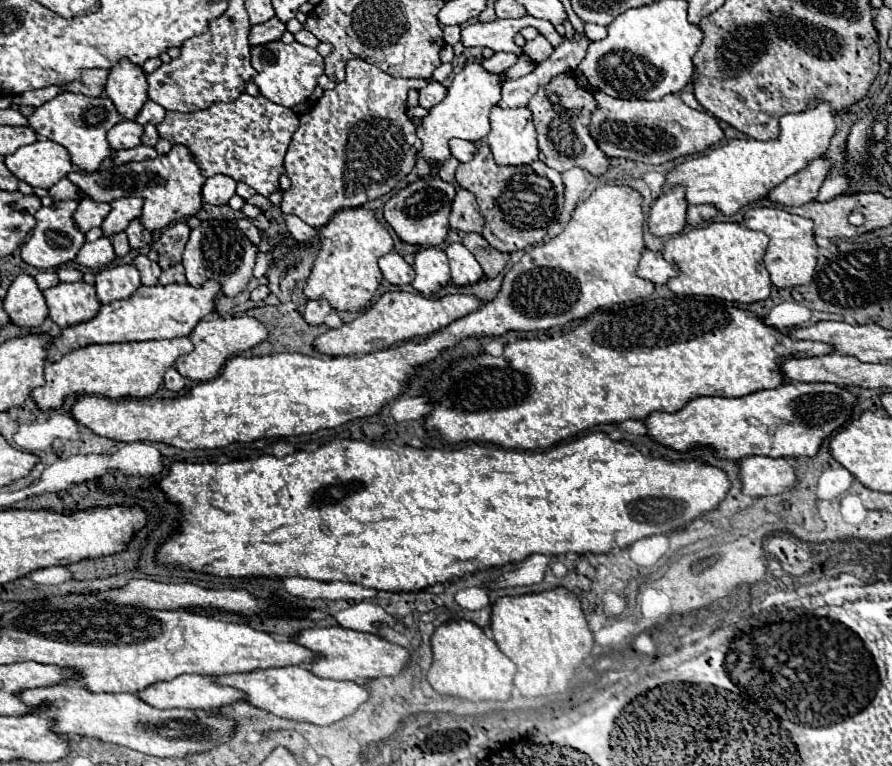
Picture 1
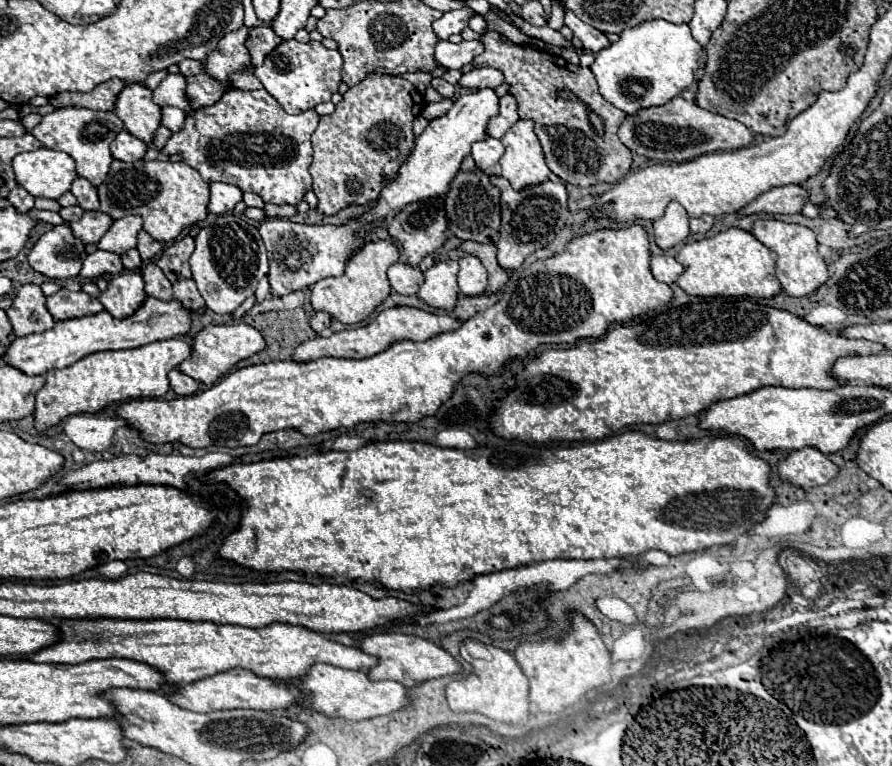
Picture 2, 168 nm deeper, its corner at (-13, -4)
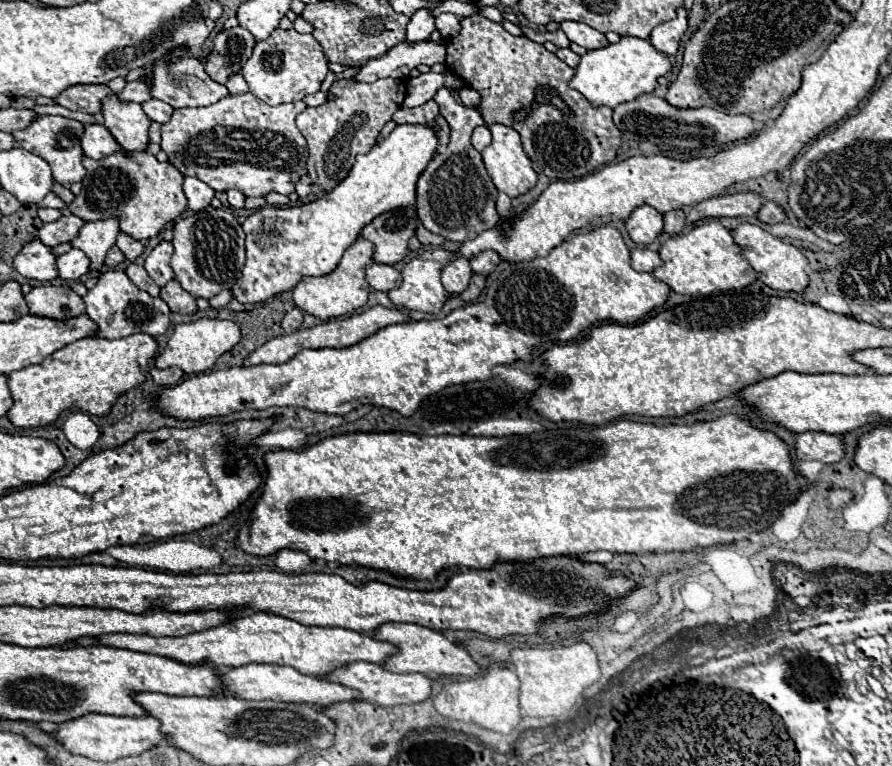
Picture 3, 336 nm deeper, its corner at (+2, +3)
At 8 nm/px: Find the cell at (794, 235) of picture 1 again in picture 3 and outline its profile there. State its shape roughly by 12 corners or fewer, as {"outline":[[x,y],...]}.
{"outline":[[754,224],[734,242],[774,290],[802,292],[808,260],[792,244]]}

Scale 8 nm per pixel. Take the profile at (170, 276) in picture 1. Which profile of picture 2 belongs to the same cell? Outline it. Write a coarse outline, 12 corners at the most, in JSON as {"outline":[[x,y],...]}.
{"outline":[[193,279],[173,285],[173,297],[187,309],[201,311],[203,297]]}

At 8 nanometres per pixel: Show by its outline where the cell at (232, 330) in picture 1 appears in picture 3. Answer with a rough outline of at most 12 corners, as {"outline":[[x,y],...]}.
{"outline":[[230,320],[178,324],[156,368],[212,370],[240,340]]}

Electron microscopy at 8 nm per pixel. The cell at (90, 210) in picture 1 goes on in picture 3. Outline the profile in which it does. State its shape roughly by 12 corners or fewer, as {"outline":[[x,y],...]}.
{"outline":[[72,214],[44,224],[38,238],[46,246],[72,242],[84,220]]}

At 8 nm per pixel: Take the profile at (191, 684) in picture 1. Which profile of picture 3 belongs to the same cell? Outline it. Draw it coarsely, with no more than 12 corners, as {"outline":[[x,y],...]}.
{"outline":[[246,664],[222,674],[224,696],[326,708],[360,692],[292,666]]}

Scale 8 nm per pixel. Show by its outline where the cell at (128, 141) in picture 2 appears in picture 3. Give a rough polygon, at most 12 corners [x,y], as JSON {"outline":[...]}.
{"outline":[[92,124],[82,136],[84,156],[100,160],[118,150],[106,126]]}

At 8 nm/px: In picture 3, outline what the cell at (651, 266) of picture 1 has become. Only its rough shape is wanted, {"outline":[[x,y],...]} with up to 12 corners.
{"outline":[[646,246],[632,250],[632,268],[652,272],[660,264],[658,252]]}

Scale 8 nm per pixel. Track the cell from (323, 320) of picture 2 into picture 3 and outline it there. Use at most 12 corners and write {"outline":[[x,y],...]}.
{"outline":[[286,312],[280,324],[286,334],[300,330],[304,312]]}

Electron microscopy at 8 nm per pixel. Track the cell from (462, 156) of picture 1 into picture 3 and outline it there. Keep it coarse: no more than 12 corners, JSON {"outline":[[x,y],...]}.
{"outline":[[478,126],[472,134],[472,146],[484,150],[492,142],[490,130]]}

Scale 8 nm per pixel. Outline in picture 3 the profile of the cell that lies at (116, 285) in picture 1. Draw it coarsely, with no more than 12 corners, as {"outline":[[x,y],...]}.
{"outline":[[106,270],[84,296],[98,338],[170,326],[162,298],[140,292],[124,270]]}

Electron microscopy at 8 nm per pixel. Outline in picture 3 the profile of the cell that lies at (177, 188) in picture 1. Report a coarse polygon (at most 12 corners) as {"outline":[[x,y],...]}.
{"outline":[[148,152],[84,156],[70,212],[154,238],[186,210],[182,174]]}

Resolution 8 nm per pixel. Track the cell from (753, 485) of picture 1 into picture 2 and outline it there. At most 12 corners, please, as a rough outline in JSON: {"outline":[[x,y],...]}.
{"outline":[[805,447],[779,461],[777,475],[807,491],[837,475],[821,451]]}

